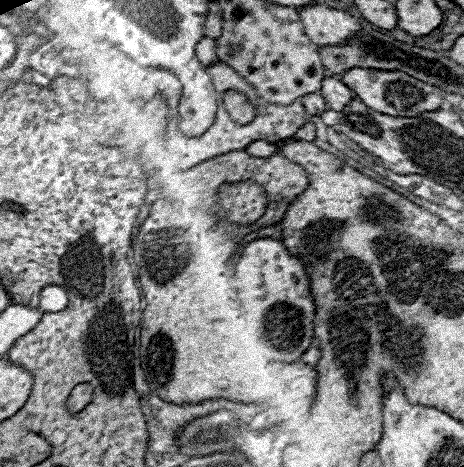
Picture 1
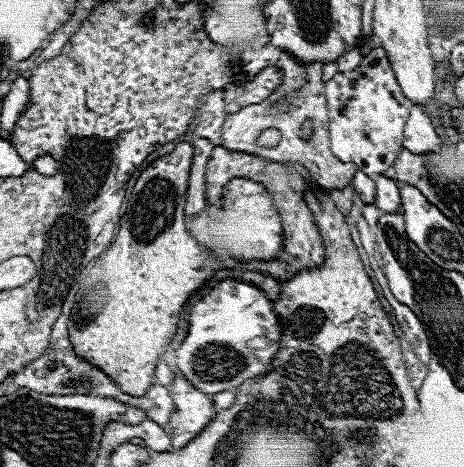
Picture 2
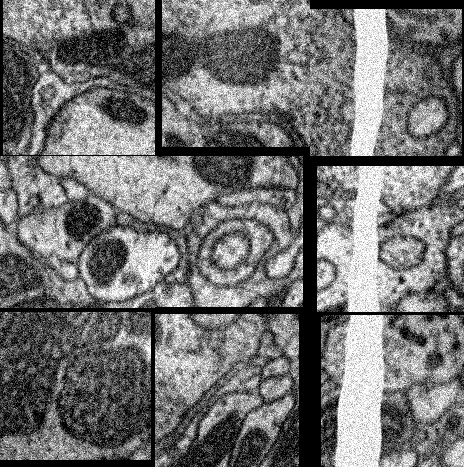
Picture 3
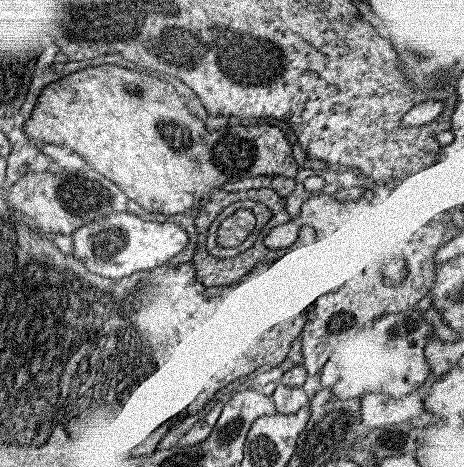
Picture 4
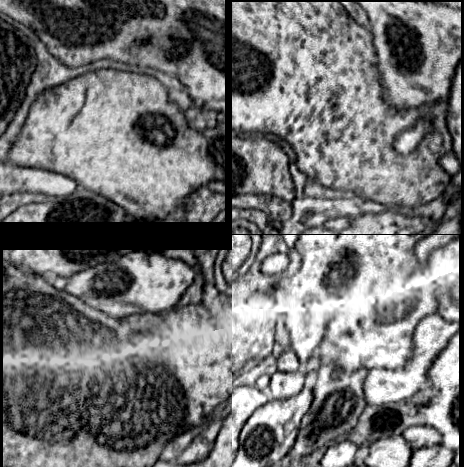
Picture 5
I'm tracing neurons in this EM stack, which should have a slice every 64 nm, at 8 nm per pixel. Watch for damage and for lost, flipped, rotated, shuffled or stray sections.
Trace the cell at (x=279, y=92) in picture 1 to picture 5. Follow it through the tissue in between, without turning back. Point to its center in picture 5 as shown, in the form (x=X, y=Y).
(x=378, y=333)

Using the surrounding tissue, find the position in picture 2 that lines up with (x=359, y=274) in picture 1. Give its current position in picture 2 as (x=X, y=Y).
(x=311, y=368)

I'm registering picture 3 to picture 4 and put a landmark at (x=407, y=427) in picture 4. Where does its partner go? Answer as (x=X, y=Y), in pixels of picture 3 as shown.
(x=460, y=408)

